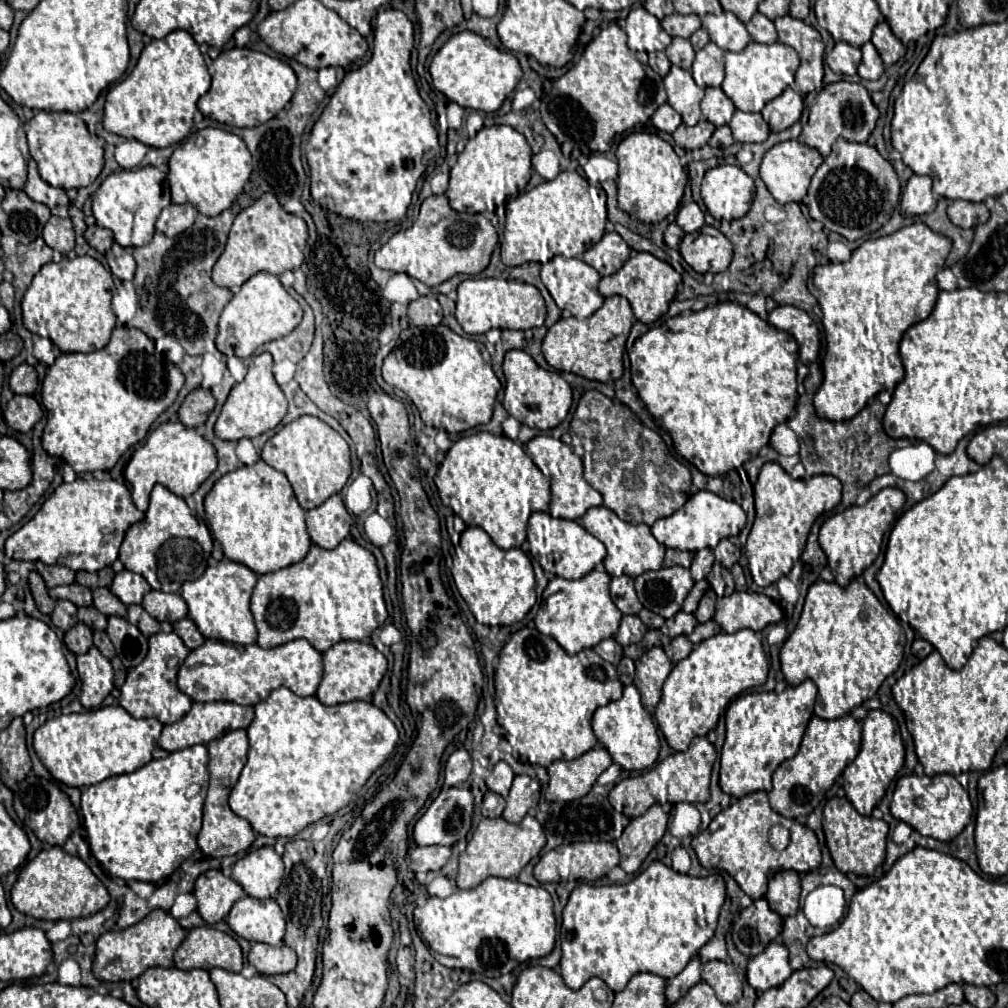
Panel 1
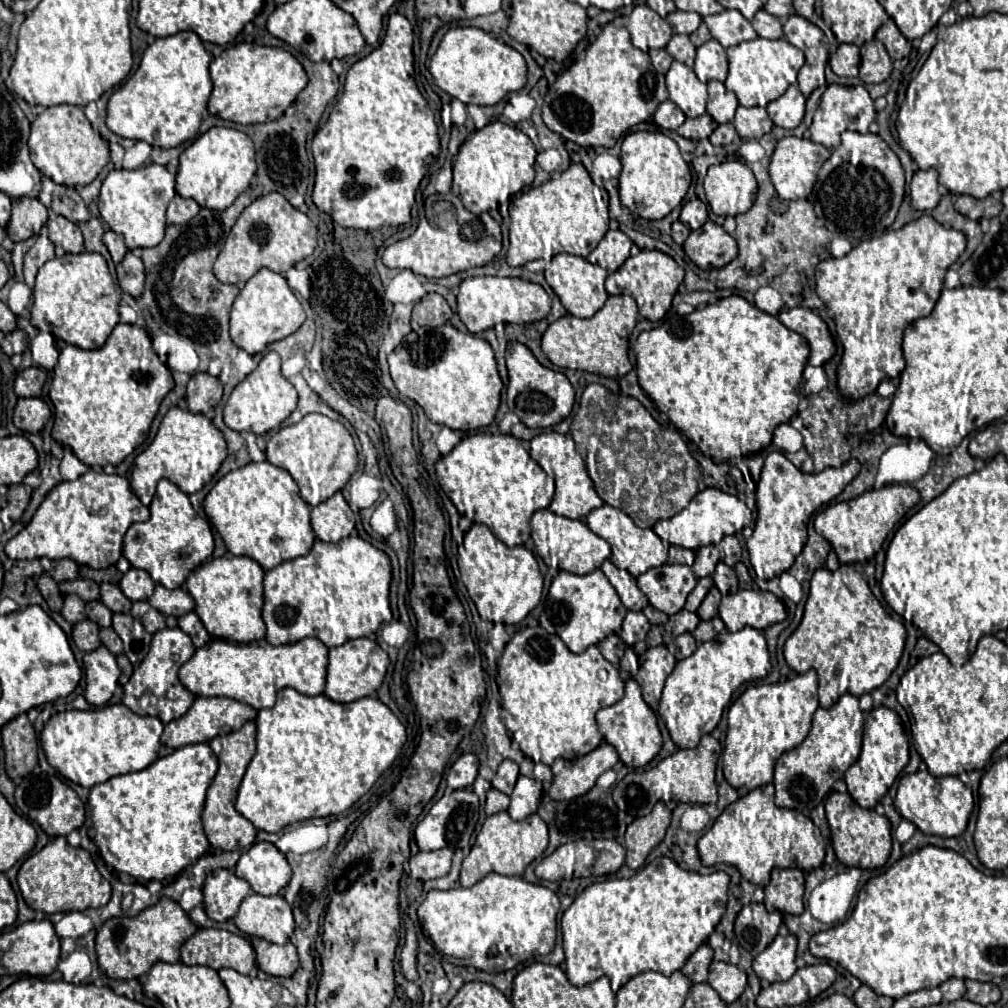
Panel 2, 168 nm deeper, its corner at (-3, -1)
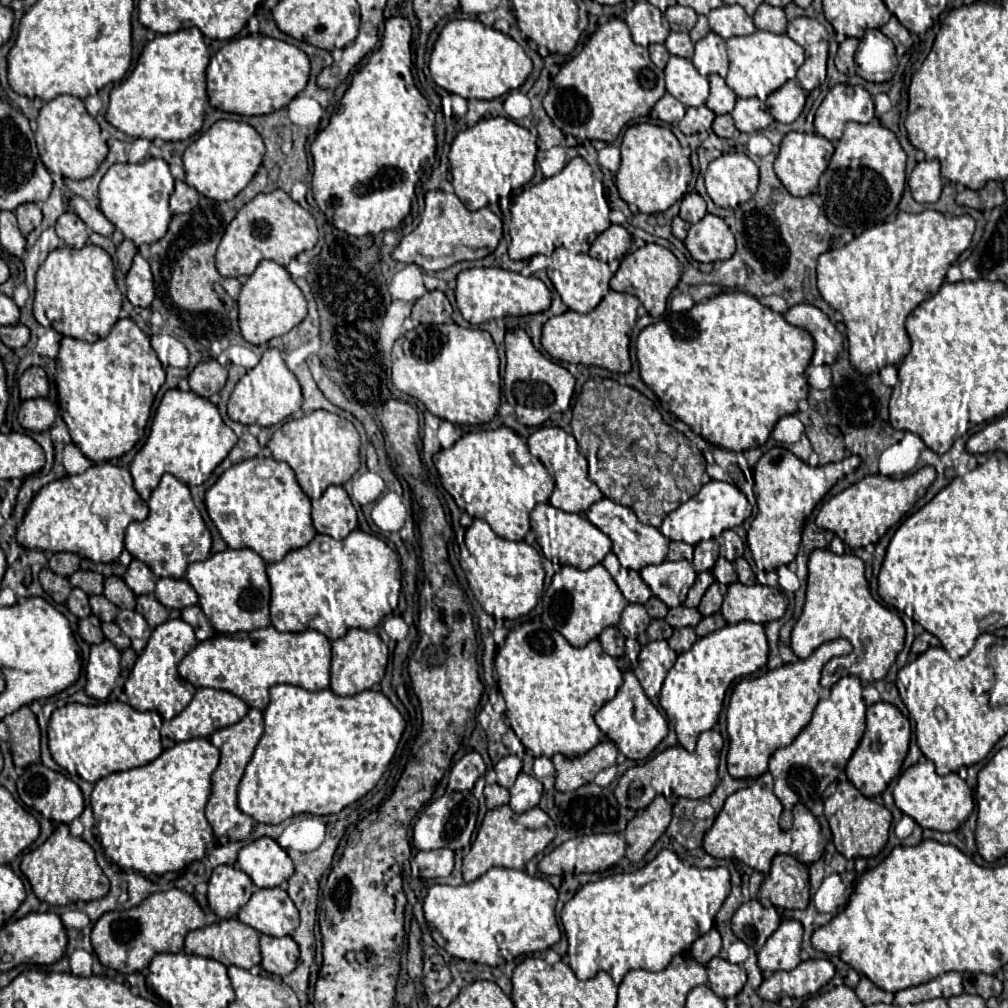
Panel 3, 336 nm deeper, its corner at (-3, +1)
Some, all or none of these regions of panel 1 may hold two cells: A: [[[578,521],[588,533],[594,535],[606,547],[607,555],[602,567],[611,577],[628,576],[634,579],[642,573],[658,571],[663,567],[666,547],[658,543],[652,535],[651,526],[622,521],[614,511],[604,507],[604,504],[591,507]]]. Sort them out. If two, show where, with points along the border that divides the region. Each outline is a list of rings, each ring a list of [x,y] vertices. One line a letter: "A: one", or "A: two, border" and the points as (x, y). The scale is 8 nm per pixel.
A: one

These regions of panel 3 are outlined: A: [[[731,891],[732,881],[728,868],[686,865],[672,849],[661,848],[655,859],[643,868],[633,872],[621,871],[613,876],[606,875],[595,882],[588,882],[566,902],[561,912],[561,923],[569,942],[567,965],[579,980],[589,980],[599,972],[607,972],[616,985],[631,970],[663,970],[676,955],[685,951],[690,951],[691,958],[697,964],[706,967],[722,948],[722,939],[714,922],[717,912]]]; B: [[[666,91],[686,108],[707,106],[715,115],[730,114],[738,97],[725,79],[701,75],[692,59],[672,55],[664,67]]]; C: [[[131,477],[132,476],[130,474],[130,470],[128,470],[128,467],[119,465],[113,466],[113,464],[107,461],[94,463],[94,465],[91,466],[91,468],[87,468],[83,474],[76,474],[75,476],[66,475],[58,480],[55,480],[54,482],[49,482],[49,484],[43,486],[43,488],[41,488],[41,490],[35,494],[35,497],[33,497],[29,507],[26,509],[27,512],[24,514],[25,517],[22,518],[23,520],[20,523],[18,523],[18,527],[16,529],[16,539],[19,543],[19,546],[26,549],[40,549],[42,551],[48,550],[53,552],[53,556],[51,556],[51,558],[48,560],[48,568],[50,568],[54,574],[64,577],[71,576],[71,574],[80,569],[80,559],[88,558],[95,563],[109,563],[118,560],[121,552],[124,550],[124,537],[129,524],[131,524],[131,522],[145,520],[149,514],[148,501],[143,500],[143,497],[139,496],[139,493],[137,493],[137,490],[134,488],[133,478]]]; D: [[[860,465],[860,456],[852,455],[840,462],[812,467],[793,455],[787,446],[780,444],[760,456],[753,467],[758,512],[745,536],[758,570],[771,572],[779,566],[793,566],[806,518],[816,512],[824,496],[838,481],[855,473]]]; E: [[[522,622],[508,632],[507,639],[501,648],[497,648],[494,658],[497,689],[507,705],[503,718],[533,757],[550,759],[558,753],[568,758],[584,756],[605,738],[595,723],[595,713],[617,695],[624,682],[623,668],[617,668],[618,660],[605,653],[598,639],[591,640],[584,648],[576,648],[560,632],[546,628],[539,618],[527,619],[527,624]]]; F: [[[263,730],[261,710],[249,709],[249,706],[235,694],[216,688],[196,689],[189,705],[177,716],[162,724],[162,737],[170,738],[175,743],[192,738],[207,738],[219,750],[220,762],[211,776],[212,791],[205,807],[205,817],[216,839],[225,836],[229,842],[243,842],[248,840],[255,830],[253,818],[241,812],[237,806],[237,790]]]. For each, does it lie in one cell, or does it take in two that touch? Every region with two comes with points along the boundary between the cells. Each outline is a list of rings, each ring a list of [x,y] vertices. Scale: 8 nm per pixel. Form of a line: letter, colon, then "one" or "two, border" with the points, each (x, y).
A: two, border (713, 926), (690, 946), (690, 950)
B: two, border (708, 77), (709, 93), (705, 104)
C: two, border (53, 553), (68, 551), (75, 553), (80, 558)
D: one
E: one
F: two, border (250, 709), (235, 723), (217, 729), (210, 738)

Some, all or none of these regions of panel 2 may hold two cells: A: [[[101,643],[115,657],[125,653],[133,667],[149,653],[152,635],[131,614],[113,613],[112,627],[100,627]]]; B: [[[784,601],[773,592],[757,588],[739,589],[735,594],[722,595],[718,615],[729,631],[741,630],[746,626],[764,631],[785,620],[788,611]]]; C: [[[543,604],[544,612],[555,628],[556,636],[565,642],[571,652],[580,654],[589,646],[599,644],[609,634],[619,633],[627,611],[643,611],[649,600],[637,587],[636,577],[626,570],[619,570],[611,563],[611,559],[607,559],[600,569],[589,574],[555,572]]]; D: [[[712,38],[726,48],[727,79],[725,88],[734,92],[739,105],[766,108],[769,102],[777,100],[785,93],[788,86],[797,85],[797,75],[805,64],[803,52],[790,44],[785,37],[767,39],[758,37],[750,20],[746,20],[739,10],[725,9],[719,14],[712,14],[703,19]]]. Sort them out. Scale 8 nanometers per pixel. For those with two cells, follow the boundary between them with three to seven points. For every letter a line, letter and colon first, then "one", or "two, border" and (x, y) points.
A: two, border (112, 626), (112, 629), (122, 641), (124, 652)
B: one
C: two, border (599, 569), (604, 573), (616, 591), (620, 602), (628, 610)
D: two, border (758, 37), (740, 41), (726, 49)

